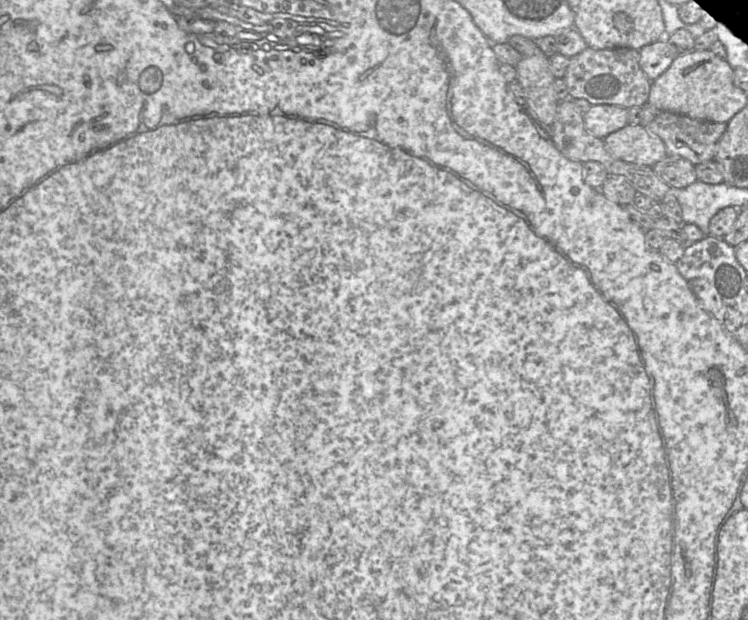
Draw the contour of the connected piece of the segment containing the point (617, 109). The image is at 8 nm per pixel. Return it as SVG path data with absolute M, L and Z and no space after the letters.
M591 105L583 119L587 131L600 139L629 124L627 109L617 105Z

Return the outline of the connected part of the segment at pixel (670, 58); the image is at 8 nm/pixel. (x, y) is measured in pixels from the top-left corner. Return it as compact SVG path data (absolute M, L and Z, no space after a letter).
M657 41L639 50L639 64L646 76L651 80L662 75L678 56L677 50L667 41Z

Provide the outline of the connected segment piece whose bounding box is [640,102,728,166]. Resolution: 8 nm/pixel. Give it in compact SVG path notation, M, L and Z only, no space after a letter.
M648 102L642 106L642 109L643 119L640 125L664 142L667 149L667 156L684 158L694 166L714 160L717 152L717 144L725 133L728 123L695 120L688 116L659 110L651 106Z

